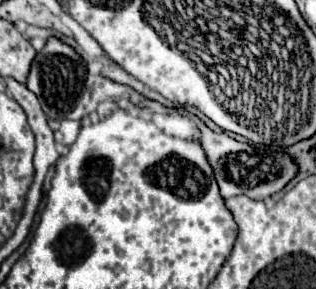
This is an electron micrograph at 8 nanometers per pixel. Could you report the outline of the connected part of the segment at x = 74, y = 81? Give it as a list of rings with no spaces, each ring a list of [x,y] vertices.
[[[51,36],[45,44],[45,48],[41,52],[37,52],[33,64],[31,64],[31,72],[27,78],[27,88],[31,92],[35,92],[35,96],[39,98],[39,104],[43,108],[43,112],[53,118],[53,120],[81,120],[85,114],[95,112],[97,104],[103,100],[119,100],[119,96],[123,92],[131,94],[131,100],[139,106],[145,108],[145,98],[141,94],[137,94],[133,88],[125,86],[125,84],[117,84],[109,78],[97,76],[97,82],[89,82],[89,68],[87,62],[65,42],[61,42],[59,38]]]

